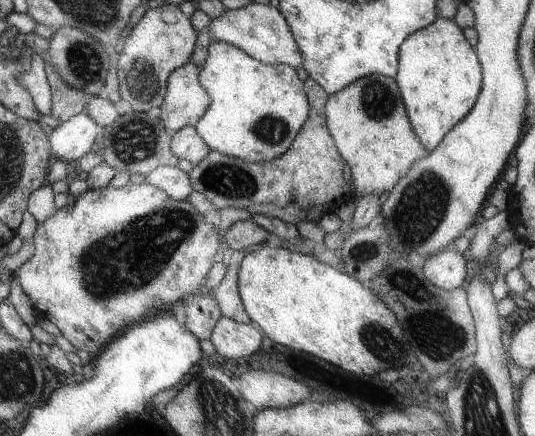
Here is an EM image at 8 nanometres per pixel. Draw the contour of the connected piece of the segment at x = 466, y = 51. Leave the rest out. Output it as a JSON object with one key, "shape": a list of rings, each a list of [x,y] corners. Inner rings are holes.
{"shape":[[[437,18],[431,26],[417,30],[401,44],[395,80],[419,142],[433,152],[475,108],[483,88],[483,68],[475,48],[467,42],[463,28],[459,28],[453,18]]]}

